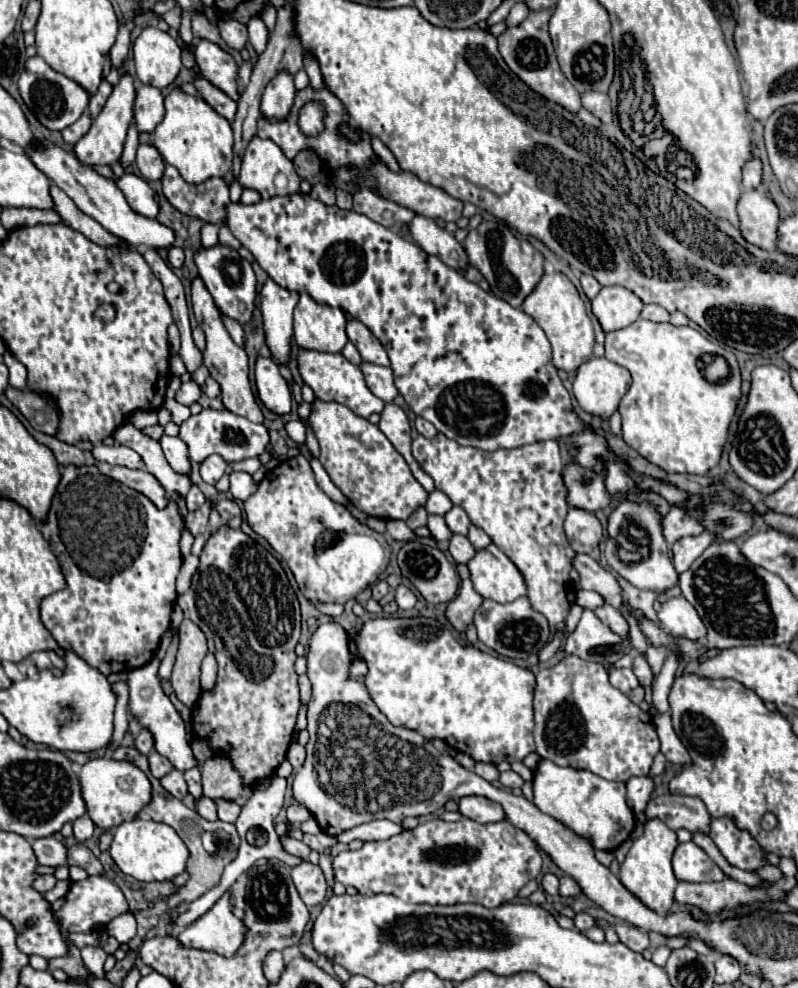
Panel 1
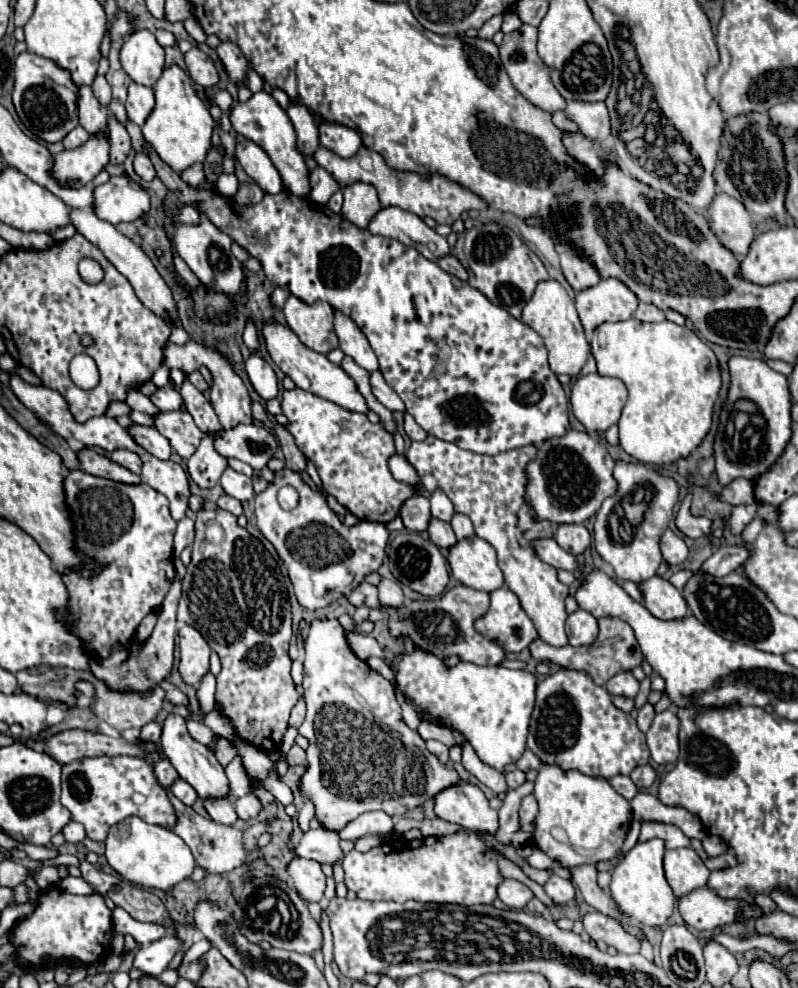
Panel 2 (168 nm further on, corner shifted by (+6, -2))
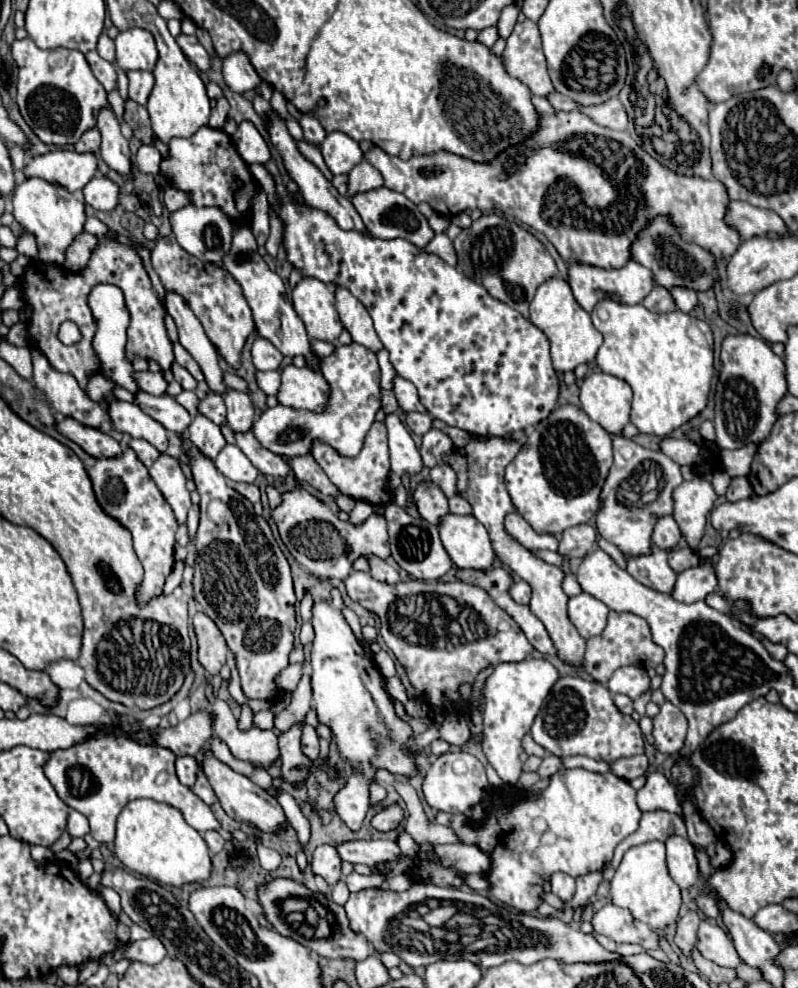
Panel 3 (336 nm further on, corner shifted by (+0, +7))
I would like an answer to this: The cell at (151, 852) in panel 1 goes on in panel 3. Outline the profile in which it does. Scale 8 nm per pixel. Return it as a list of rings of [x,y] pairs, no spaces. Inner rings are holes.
[[[135,799],[121,811],[117,819],[115,857],[135,873],[173,887],[205,881],[211,873],[211,855],[201,835],[185,823],[177,809],[151,799]]]

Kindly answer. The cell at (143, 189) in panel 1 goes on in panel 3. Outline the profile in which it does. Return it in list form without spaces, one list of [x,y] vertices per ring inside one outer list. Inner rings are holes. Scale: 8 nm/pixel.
[[[93,177],[83,189],[85,203],[99,211],[113,211],[119,205],[119,195],[121,187],[109,177]]]

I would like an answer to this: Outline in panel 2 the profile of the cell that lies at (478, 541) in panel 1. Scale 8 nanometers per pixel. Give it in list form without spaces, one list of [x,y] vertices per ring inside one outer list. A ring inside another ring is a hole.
[[[453,514],[453,518],[451,518],[449,524],[451,524],[451,528],[453,528],[457,540],[475,536],[475,532],[473,532],[473,524],[471,524],[471,520],[469,520],[465,514]]]

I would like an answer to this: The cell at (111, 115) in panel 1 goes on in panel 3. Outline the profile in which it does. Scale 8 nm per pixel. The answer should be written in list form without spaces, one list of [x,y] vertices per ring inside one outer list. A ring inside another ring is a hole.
[[[69,149],[49,151],[33,157],[25,167],[25,177],[35,175],[49,183],[59,183],[67,191],[81,191],[97,171],[97,153],[77,153]]]

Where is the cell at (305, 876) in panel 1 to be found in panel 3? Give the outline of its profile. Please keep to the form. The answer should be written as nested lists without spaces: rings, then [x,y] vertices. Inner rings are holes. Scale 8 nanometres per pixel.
[[[321,845],[321,847],[317,847],[309,865],[311,865],[313,875],[321,875],[331,887],[341,877],[341,859],[339,859],[339,855],[337,855],[337,851],[335,851],[333,845]]]

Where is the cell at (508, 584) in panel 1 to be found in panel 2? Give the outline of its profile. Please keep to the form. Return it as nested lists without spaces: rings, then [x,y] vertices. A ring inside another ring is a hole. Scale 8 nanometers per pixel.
[[[473,536],[473,540],[459,540],[447,550],[447,562],[453,578],[469,588],[493,592],[503,586],[503,572],[497,566],[497,554],[483,538]]]

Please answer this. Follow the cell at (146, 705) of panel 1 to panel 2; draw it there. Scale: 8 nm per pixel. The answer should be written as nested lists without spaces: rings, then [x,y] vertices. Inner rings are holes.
[[[169,714],[169,718],[165,720],[163,736],[161,736],[161,752],[171,760],[171,764],[179,772],[179,776],[195,788],[199,798],[203,798],[203,800],[207,800],[207,798],[225,798],[229,794],[229,780],[225,776],[223,766],[217,762],[215,754],[207,746],[197,744],[197,740],[193,740],[189,736],[183,716]]]

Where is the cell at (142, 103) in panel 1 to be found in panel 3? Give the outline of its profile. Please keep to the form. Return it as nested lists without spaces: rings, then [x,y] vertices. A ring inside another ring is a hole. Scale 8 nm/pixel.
[[[129,71],[127,77],[129,77],[129,97],[135,103],[145,105],[153,91],[155,77],[149,71]]]

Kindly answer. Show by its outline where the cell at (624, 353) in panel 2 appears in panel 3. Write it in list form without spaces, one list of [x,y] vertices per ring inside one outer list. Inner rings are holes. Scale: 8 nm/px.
[[[603,299],[591,311],[595,329],[603,335],[597,365],[603,373],[625,379],[633,389],[631,423],[643,435],[667,437],[705,407],[711,391],[713,333],[705,321],[681,311],[651,313],[643,305],[621,305]],[[689,327],[697,327],[701,337],[693,337]]]

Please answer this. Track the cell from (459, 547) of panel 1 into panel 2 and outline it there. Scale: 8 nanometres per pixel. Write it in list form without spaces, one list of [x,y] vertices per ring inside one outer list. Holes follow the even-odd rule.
[[[431,518],[429,520],[429,526],[427,526],[427,534],[429,534],[429,540],[439,546],[441,550],[447,550],[449,546],[453,546],[457,542],[457,538],[453,536],[453,528],[449,522],[443,522],[443,520],[437,520],[437,518]]]

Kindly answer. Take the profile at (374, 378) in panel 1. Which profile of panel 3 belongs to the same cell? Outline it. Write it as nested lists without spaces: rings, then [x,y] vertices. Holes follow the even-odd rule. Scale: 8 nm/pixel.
[[[395,377],[393,379],[393,393],[395,393],[395,399],[403,411],[407,411],[407,413],[409,411],[425,411],[425,407],[419,401],[415,385],[409,383],[407,379]]]

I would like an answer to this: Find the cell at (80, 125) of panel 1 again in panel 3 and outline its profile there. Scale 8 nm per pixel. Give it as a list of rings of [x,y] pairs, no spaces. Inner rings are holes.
[[[91,127],[87,129],[81,139],[75,143],[75,151],[79,153],[87,153],[87,151],[99,151],[99,143],[101,143],[101,135],[99,135],[99,129],[97,127]]]

